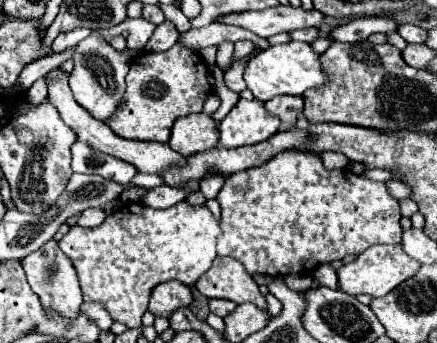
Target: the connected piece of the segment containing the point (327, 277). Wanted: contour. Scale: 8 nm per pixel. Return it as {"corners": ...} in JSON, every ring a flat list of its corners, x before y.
{"corners":[[320,264,316,270,314,270,314,280,322,286,328,286,328,288,338,288,338,278,336,278,336,272,334,268,330,268,330,264]]}

